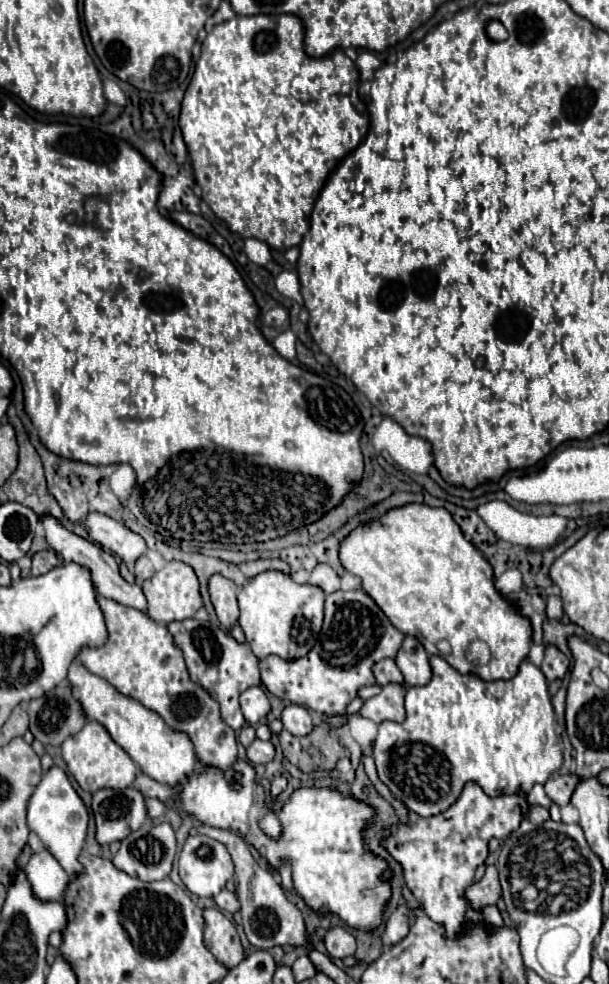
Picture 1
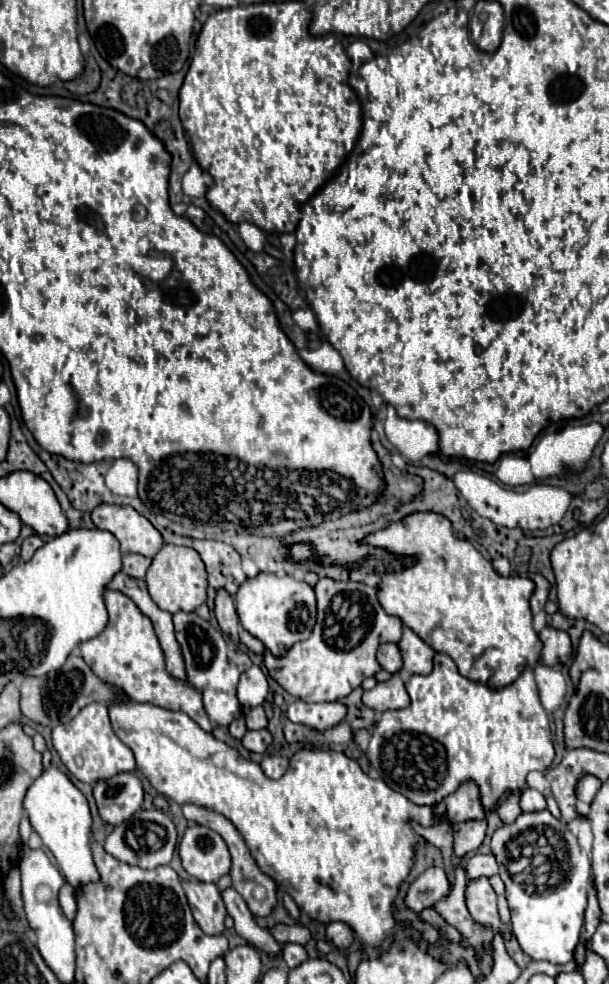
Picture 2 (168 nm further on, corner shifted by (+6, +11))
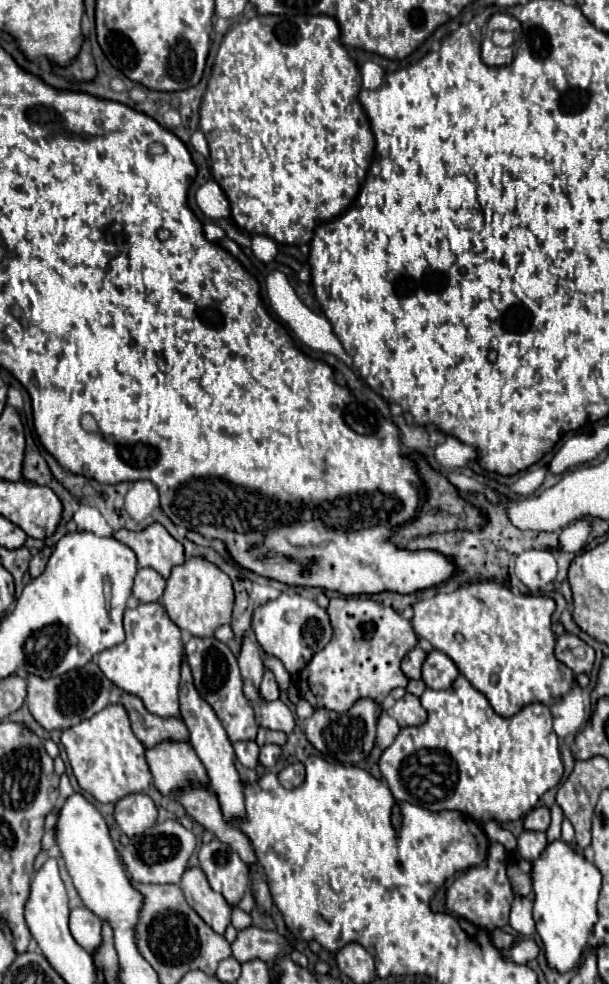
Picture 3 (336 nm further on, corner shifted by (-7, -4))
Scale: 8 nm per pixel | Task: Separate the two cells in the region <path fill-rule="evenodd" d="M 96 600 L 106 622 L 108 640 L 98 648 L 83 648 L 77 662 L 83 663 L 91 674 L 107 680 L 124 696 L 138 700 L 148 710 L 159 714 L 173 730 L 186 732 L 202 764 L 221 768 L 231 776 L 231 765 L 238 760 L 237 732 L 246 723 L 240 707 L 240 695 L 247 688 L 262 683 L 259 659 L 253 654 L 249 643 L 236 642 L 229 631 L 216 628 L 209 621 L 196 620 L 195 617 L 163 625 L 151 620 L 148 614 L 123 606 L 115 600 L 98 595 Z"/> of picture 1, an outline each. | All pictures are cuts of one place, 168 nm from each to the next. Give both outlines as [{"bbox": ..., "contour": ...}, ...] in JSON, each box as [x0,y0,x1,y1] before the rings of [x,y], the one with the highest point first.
[{"bbox":[77,595,238,776],"contour":[[[97,595],[96,600],[99,607],[101,607],[106,622],[108,640],[106,644],[98,648],[83,648],[78,654],[77,662],[83,663],[83,666],[91,674],[107,680],[111,686],[114,686],[124,696],[138,700],[148,710],[153,710],[153,712],[159,714],[173,730],[186,732],[191,737],[195,754],[202,764],[221,768],[226,772],[226,775],[231,776],[231,765],[235,760],[238,760],[237,732],[223,722],[218,702],[199,684],[191,681],[183,654],[175,646],[173,635],[171,635],[166,625],[151,620],[148,614],[144,614],[136,608],[123,606],[123,604],[119,604],[115,600],[108,600],[104,596]]]},{"bbox":[166,618,261,731],"contour":[[[186,618],[185,620],[170,622],[166,627],[173,635],[175,646],[181,650],[187,671],[189,672],[191,681],[199,684],[211,697],[218,702],[220,706],[220,714],[223,722],[231,727],[233,731],[240,731],[240,728],[246,723],[240,707],[240,695],[251,688],[251,686],[261,685],[259,659],[253,654],[249,643],[241,644],[235,641],[229,631],[222,630],[222,627],[215,627],[209,621],[201,622],[194,618]]]}]

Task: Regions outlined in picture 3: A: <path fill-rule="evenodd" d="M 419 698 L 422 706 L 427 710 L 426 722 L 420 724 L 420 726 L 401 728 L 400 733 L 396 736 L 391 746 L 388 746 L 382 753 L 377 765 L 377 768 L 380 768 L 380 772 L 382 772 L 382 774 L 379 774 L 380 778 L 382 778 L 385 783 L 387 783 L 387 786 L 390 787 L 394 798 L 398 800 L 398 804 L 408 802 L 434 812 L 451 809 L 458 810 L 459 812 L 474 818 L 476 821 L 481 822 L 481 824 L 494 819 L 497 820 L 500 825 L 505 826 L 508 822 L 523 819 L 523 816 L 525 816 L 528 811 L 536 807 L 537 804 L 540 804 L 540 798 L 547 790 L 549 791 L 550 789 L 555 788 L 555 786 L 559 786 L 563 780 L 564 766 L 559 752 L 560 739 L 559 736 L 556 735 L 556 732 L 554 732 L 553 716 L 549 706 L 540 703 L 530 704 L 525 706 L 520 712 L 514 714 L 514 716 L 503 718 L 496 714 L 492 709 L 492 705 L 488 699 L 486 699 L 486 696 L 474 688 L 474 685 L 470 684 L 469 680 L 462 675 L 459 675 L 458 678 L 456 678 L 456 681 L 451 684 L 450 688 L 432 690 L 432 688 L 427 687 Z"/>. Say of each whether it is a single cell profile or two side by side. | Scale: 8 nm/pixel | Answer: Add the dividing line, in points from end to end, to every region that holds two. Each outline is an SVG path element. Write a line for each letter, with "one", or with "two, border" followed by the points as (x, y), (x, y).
A: one

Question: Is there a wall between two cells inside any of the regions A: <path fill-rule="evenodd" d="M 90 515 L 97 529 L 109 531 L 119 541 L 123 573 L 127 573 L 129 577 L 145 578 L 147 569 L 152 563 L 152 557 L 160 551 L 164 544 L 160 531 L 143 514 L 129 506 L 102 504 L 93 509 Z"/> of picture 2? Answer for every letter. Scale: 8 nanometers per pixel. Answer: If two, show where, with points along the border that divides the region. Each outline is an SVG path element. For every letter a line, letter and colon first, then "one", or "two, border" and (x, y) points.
A: two, border (122, 554), (125, 552), (138, 552), (151, 558)

